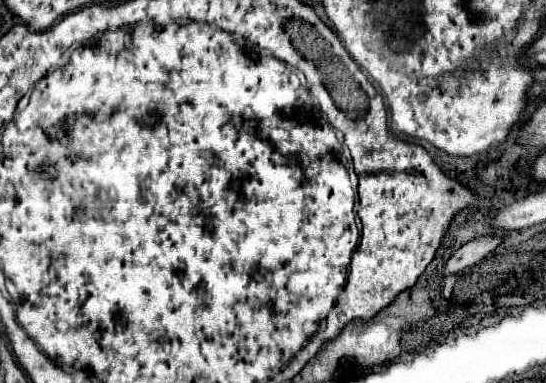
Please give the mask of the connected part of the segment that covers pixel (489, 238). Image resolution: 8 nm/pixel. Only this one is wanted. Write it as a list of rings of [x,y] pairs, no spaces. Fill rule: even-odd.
[[[486,234],[482,238],[470,240],[468,244],[464,244],[460,250],[456,250],[452,254],[452,258],[446,262],[446,272],[456,274],[456,272],[462,272],[462,270],[474,266],[488,252],[496,250],[500,244],[502,244],[502,236],[498,236],[498,234]]]

